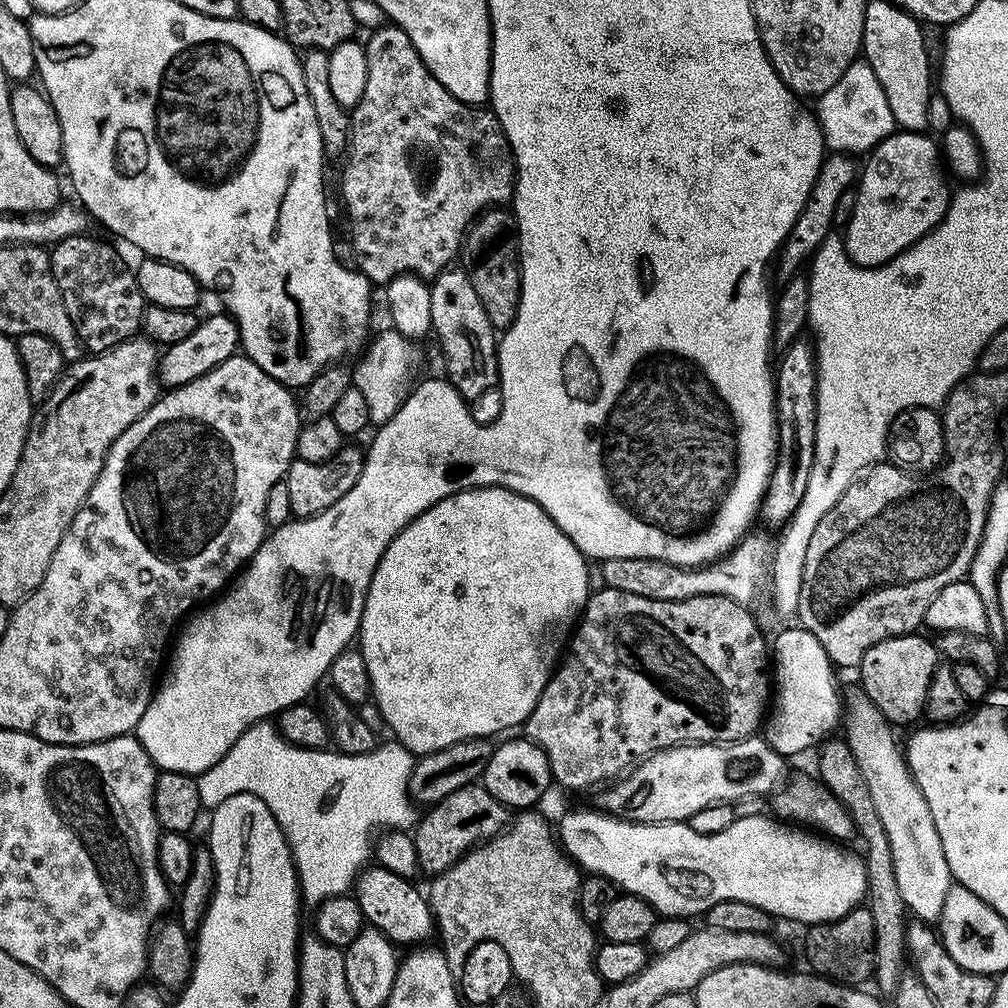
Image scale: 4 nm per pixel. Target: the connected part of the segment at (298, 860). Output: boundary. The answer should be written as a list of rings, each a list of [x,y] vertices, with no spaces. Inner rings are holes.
[[[253,722],[249,724],[245,732],[236,739],[234,746],[230,746],[228,753],[225,754],[217,764],[207,768],[205,772],[199,773],[196,782],[198,786],[198,798],[200,799],[201,805],[208,810],[215,810],[222,802],[226,802],[228,796],[242,794],[243,792],[246,794],[254,794],[258,798],[262,798],[262,802],[266,802],[270,814],[274,814],[274,818],[278,822],[278,826],[282,830],[282,834],[286,838],[286,842],[292,851],[292,860],[296,864],[296,877],[300,879],[300,895],[303,903],[305,905],[312,904],[311,906],[319,906],[323,904],[325,900],[332,900],[336,896],[345,895],[345,893],[355,885],[357,876],[364,871],[366,865],[369,863],[370,857],[373,855],[374,837],[377,833],[381,830],[408,830],[417,823],[418,808],[412,797],[408,794],[408,783],[412,777],[414,756],[403,744],[399,742],[391,743],[392,744],[381,743],[379,746],[373,748],[372,751],[363,752],[357,756],[345,756],[344,753],[339,750],[299,748],[284,740],[284,737],[280,735],[275,723]]]

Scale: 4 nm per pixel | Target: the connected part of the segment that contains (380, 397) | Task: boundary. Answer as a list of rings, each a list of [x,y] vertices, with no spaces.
[[[388,326],[385,332],[375,336],[376,333],[367,345],[368,353],[357,362],[356,368],[354,367],[352,383],[355,388],[362,390],[362,394],[366,397],[372,424],[379,426],[386,423],[404,402],[406,389],[409,387],[408,379],[411,378],[412,367],[416,364],[417,345],[392,326]]]

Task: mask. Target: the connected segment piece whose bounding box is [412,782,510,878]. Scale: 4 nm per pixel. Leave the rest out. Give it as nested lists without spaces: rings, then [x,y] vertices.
[[[480,782],[462,786],[454,790],[454,794],[446,794],[446,798],[431,805],[425,812],[428,813],[425,816],[423,813],[415,825],[412,841],[416,847],[419,871],[429,872],[429,877],[432,878],[454,866],[477,844],[491,840],[499,832],[504,831],[510,823],[509,809],[494,799]]]

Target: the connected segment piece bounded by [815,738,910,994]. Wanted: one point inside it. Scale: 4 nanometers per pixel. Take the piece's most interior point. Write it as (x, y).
(838, 768)

